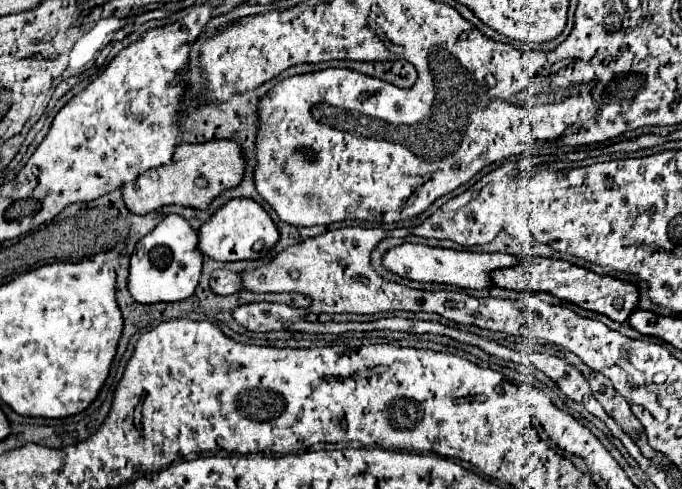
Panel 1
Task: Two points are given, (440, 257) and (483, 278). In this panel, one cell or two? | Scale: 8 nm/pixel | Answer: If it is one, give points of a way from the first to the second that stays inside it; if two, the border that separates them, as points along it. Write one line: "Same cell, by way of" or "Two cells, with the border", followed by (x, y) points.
Same cell, by way of (450, 267), (473, 278)

